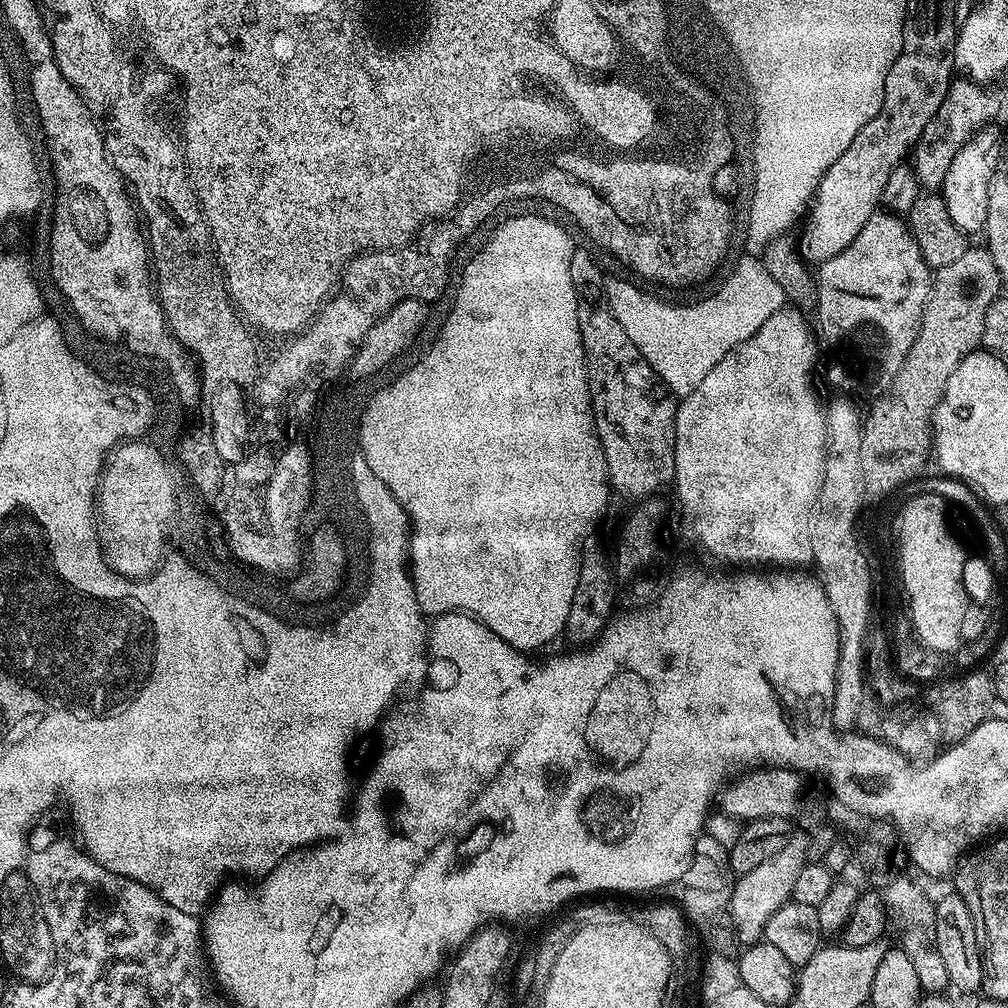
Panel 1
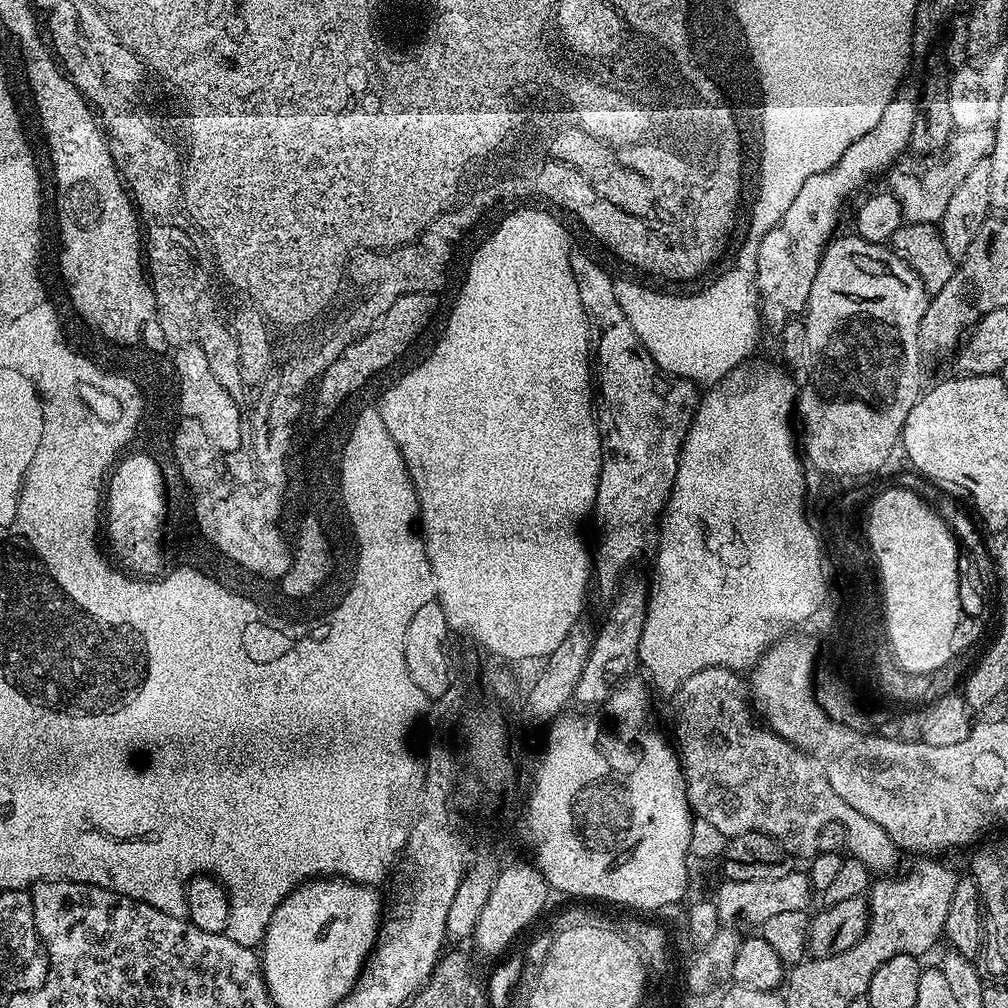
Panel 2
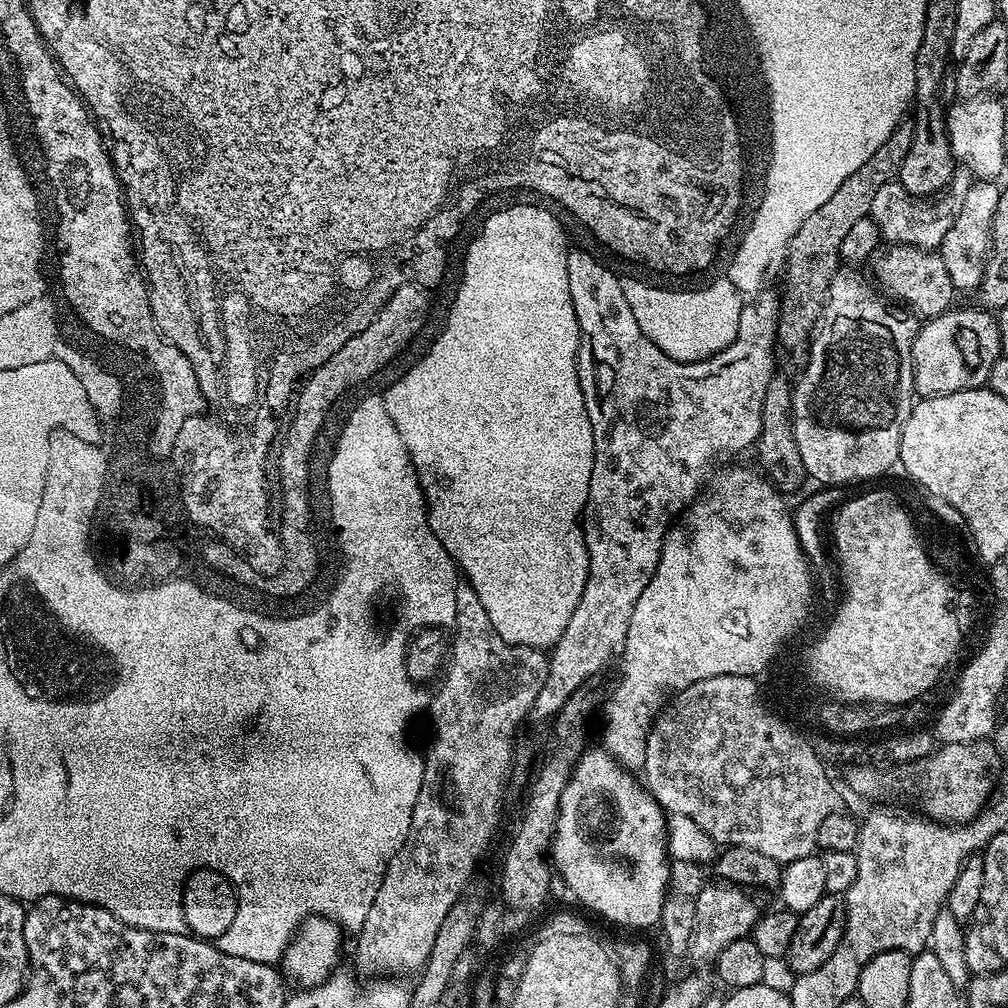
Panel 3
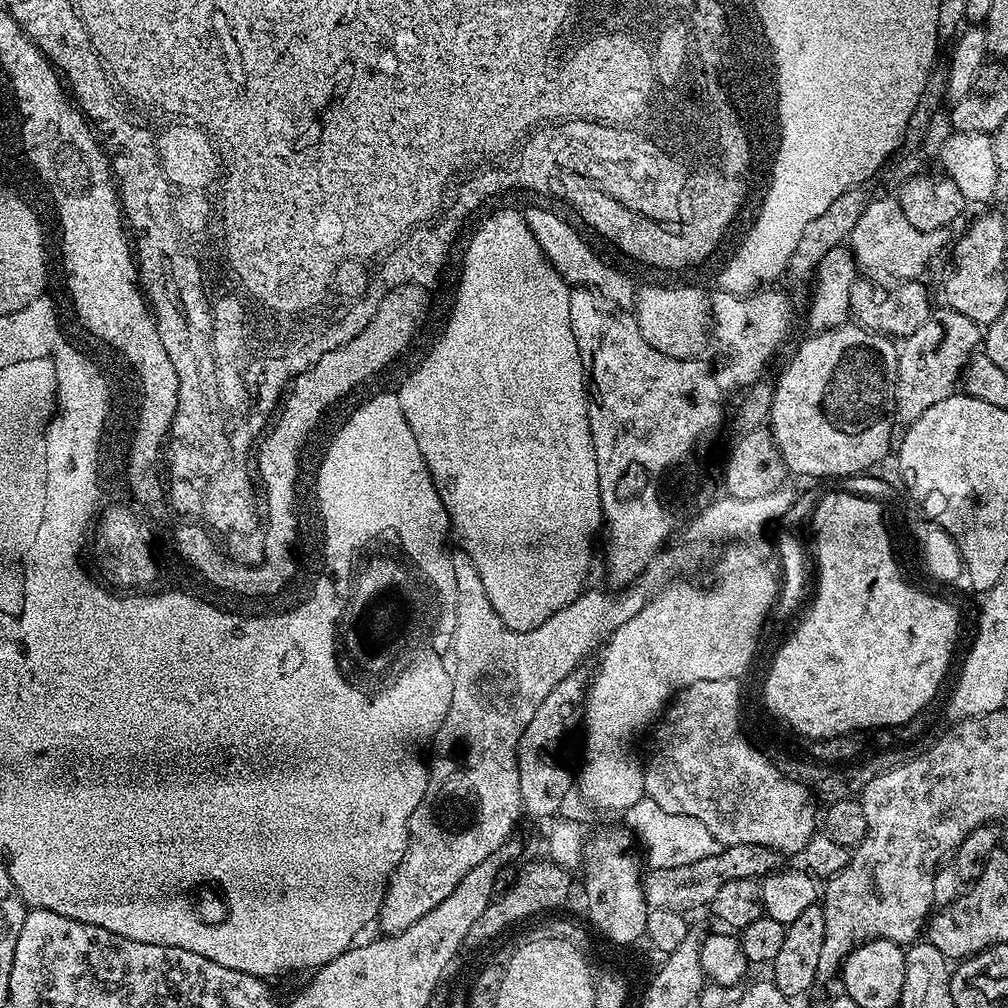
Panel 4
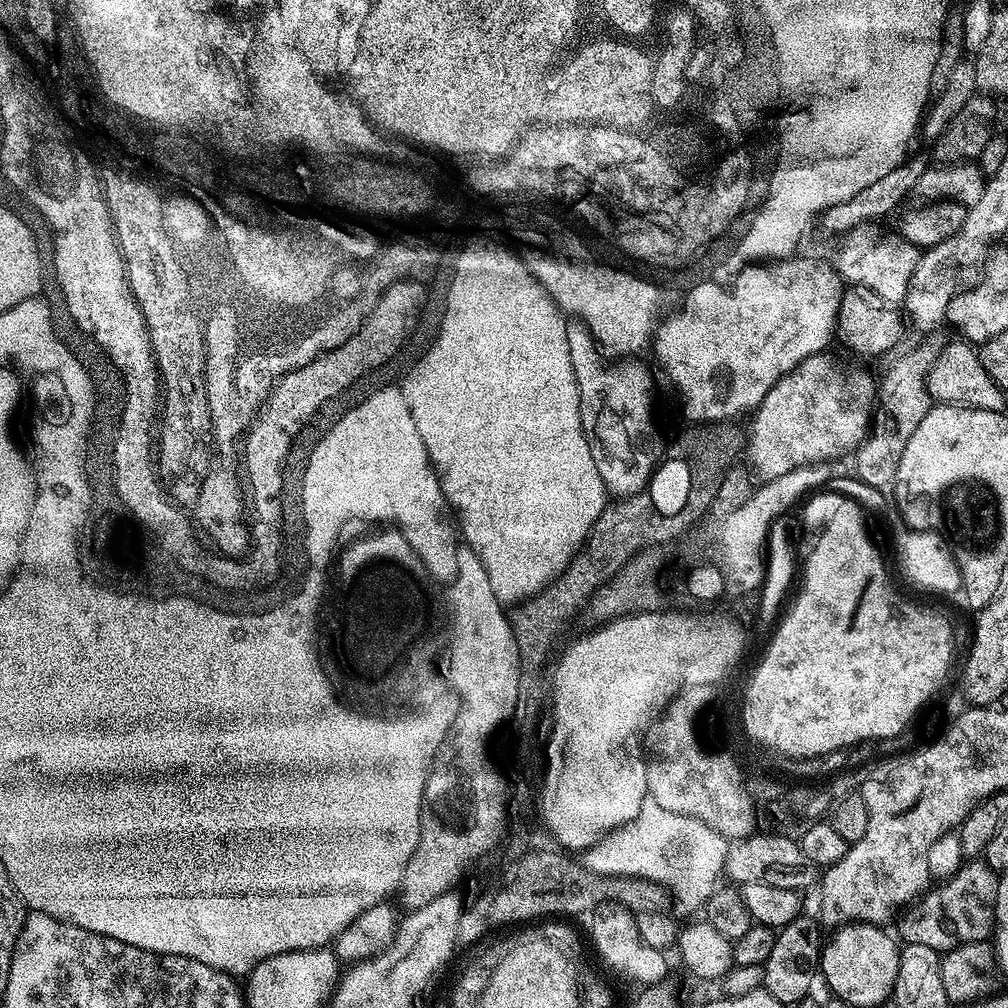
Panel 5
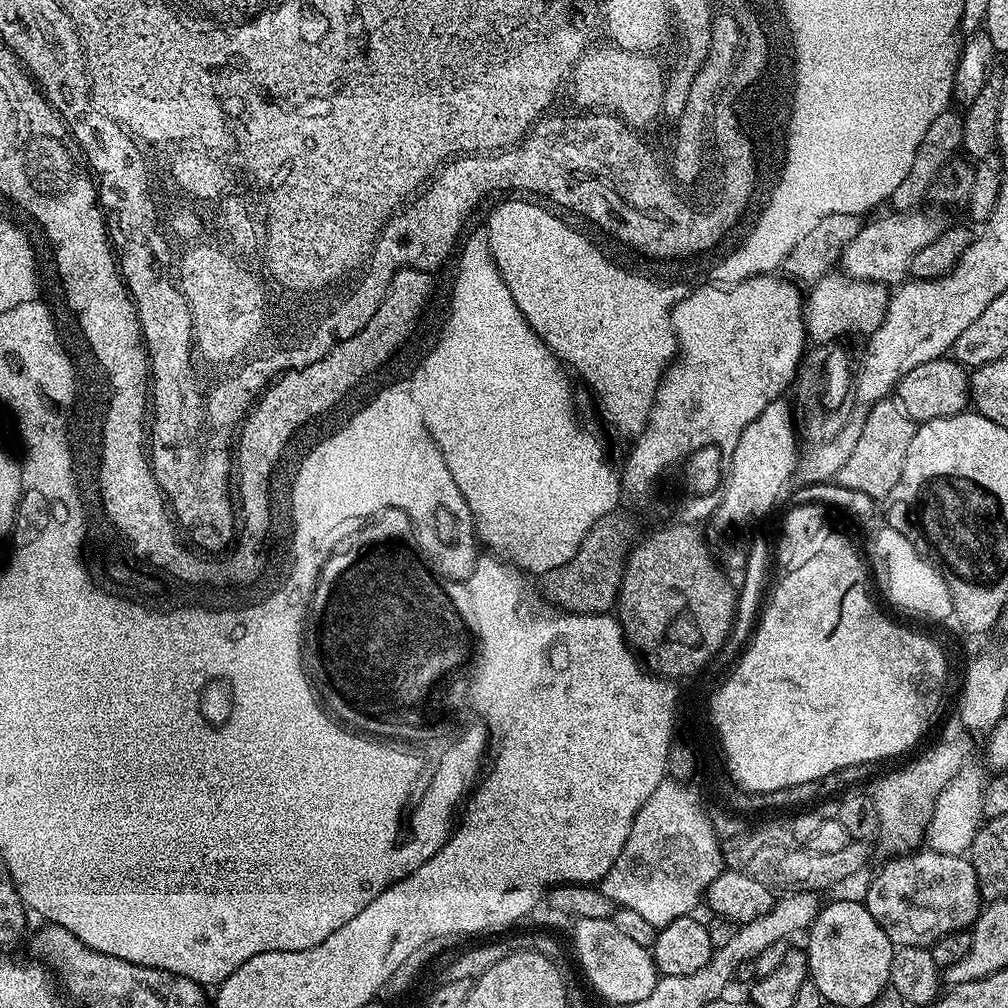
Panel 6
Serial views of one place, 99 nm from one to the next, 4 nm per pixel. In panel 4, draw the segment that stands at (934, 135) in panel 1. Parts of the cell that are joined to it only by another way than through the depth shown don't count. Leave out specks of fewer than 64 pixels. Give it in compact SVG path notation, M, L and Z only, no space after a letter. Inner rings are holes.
M884 196L881 200L869 199L865 212L855 223L850 237L852 259L861 273L880 284L891 285L893 282L912 282L924 272L924 267L943 250L947 249L948 228L939 228L923 232L907 221L902 214L899 199Z

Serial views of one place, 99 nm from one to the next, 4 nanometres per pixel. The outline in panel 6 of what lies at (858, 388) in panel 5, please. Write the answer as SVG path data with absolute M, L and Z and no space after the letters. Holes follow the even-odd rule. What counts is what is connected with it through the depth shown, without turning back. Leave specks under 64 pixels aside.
M777 398L742 430L742 438L738 438L738 446L730 454L726 464L726 483L719 493L720 501L710 517L710 532L716 535L715 547L720 547L719 555L729 568L739 569L745 563L746 536L743 532L755 520L760 520L776 504L780 491L788 479L793 479L798 468L798 452L796 456L797 425L792 425L794 408L784 398ZM728 482L728 485L727 485ZM724 555L724 558L723 556ZM728 564L729 566L728 566Z

